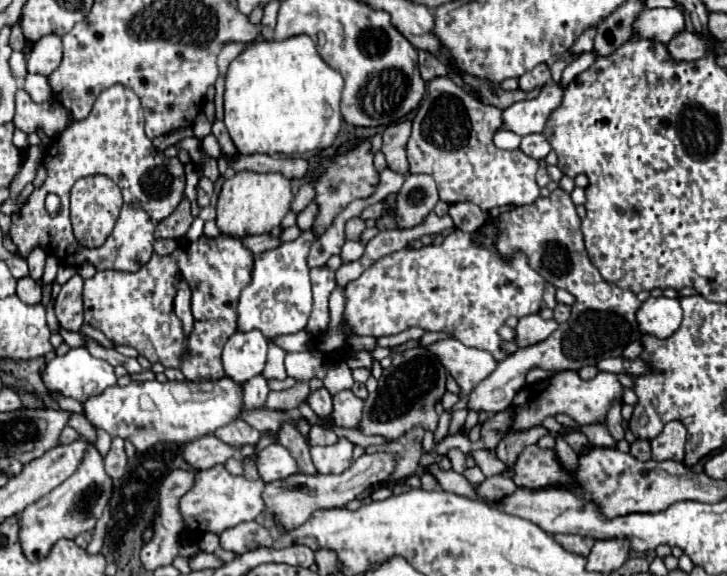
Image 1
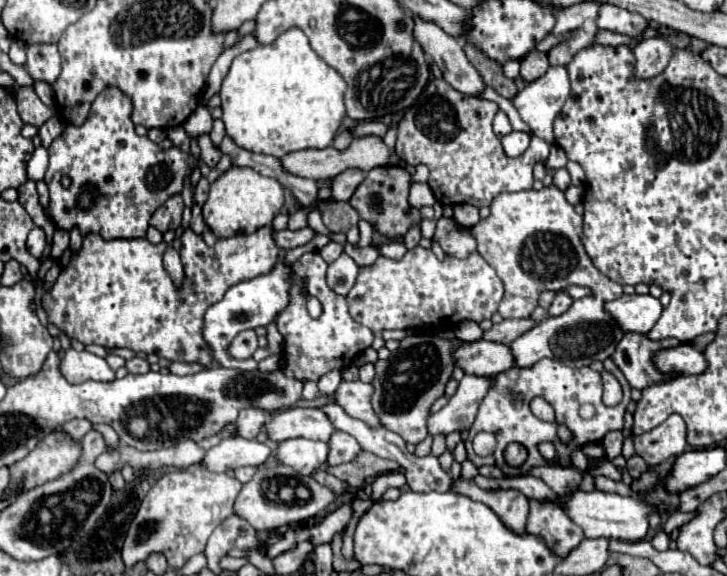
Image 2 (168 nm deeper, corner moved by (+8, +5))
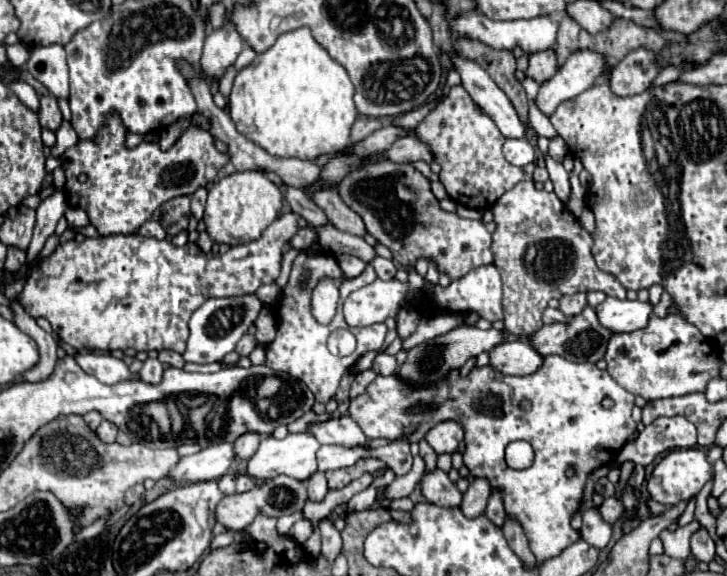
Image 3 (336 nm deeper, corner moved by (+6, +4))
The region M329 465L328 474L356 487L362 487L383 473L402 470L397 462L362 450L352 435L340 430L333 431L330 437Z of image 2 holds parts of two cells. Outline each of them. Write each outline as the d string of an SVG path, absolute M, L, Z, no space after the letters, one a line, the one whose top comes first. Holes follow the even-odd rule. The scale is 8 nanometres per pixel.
M333 431L330 437L329 465L336 466L342 463L348 463L361 450L361 445L357 443L352 435L348 435L345 431Z
M361 450L353 460L341 465L330 466L328 474L346 481L350 486L362 487L383 473L400 471L402 467L391 459L384 459L370 451Z

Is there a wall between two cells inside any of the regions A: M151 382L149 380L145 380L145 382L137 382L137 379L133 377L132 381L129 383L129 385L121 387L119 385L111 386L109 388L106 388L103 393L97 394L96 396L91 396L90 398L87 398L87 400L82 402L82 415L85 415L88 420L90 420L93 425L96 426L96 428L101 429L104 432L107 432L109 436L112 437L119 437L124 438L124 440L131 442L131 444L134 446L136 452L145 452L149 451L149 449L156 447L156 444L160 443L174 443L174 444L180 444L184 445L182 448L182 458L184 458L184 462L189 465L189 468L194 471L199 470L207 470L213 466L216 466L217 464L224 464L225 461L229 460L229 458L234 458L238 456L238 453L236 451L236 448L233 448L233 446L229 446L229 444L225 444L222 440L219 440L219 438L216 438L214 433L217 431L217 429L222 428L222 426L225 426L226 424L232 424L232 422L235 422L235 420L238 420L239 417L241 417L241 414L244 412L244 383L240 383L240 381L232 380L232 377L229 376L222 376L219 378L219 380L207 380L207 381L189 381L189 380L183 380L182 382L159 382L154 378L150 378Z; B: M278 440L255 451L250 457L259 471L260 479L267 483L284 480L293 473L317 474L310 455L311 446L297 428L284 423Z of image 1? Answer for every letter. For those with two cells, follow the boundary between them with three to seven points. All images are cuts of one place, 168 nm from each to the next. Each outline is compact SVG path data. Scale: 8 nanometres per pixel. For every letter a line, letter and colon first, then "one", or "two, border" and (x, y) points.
A: two, border (213, 435), (202, 435), (184, 445)
B: two, border (277, 441), (294, 459), (300, 472)

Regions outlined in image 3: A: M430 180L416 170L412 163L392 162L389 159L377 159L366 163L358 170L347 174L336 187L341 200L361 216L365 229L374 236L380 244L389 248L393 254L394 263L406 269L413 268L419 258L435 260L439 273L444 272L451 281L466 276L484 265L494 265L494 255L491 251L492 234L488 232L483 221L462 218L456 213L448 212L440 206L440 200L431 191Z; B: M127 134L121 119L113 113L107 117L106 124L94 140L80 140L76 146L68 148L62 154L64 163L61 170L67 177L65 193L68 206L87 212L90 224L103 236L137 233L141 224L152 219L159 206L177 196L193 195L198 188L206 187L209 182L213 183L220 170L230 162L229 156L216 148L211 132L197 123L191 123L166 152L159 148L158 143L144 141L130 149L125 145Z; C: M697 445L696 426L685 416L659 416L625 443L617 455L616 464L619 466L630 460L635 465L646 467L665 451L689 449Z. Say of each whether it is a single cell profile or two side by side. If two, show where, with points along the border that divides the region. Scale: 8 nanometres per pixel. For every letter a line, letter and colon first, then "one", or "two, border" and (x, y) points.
A: one
B: one
C: one

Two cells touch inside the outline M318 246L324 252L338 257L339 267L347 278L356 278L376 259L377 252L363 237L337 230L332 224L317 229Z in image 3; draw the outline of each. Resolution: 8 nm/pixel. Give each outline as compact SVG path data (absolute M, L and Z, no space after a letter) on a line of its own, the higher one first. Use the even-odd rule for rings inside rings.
M330 223L317 229L317 233L317 245L324 252L329 252L329 254L336 257L352 255L356 258L361 258L365 263L371 263L373 259L376 259L377 252L374 246L367 244L363 237L337 230Z
M341 255L338 257L339 267L344 274L344 277L347 278L356 278L367 267L367 263L363 262L361 258L356 258L352 255Z

